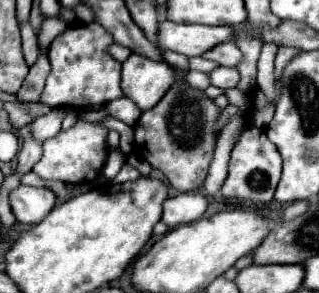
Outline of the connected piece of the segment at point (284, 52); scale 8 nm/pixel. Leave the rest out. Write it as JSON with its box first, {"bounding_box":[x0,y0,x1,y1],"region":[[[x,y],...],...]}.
{"bounding_box":[275,47,299,91],"region":[[[279,47],[279,53],[277,53],[277,59],[275,59],[275,79],[277,79],[277,91],[279,91],[279,77],[281,77],[281,71],[283,67],[297,55],[299,51],[297,49],[289,49],[289,47]]]}

